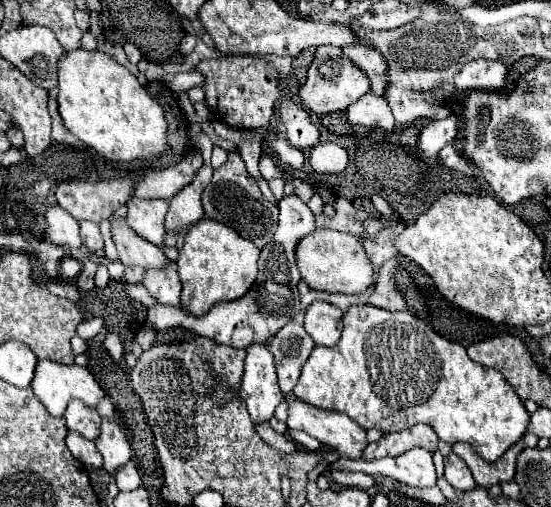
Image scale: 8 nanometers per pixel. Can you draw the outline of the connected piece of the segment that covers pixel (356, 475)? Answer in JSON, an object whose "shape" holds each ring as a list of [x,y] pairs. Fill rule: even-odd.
{"shape":[[[333,470],[331,476],[341,486],[353,486],[353,488],[361,488],[361,490],[369,490],[369,488],[373,488],[377,484],[373,476],[363,474],[363,472],[341,472],[341,470]]]}

